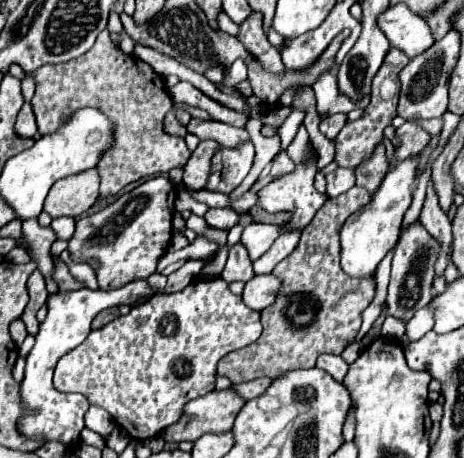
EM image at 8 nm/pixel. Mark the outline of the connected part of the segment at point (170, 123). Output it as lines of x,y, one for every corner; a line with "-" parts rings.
173,111
165,117
165,129
167,129
167,133
171,133
171,135
181,135
181,137
185,137
185,133
187,133
187,129
173,117

